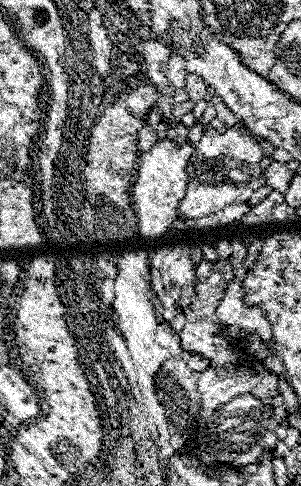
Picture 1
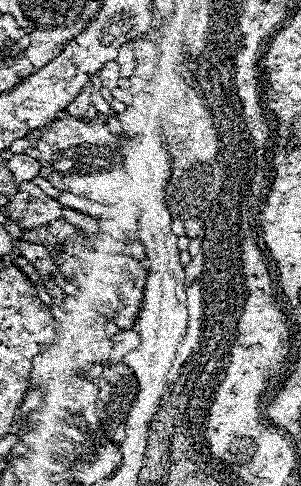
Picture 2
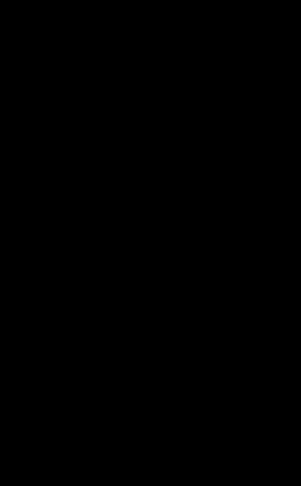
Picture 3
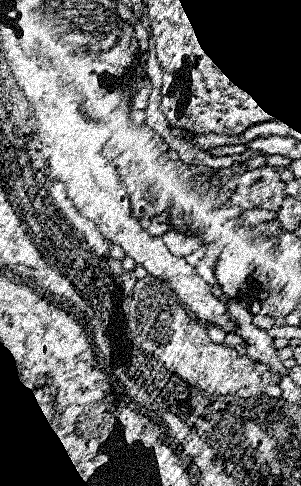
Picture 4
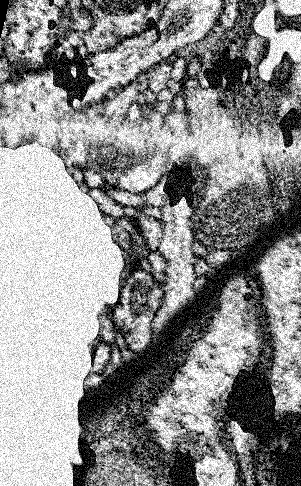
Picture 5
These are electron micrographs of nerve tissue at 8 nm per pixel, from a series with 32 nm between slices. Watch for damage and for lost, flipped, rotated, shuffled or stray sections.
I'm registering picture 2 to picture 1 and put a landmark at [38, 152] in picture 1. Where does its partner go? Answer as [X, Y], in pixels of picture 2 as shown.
[266, 126]

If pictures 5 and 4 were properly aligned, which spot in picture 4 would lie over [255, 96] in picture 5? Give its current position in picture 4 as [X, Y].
[229, 431]

